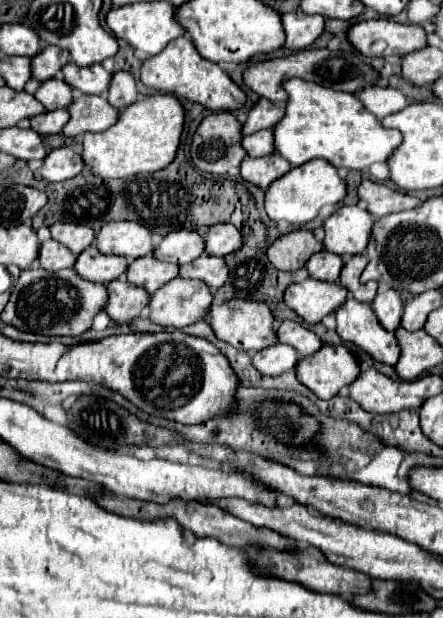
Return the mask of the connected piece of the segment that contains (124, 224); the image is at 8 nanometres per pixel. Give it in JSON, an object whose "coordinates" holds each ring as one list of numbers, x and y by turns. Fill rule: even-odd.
{"coordinates":[[112,221,98,231,96,247,106,255,124,255,134,261,154,251,152,231,136,221]]}

